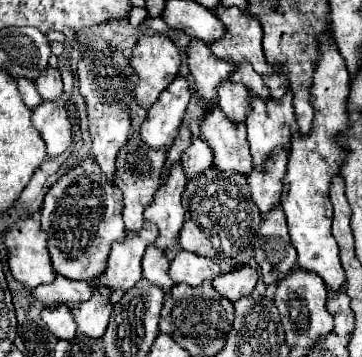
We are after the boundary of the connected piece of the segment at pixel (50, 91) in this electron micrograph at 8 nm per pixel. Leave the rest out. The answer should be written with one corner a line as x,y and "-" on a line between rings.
48,67
46,71
42,71
42,75
34,83
36,83
36,89
42,95
42,99
60,101
60,97
62,97
62,79
60,79
60,71
56,67

